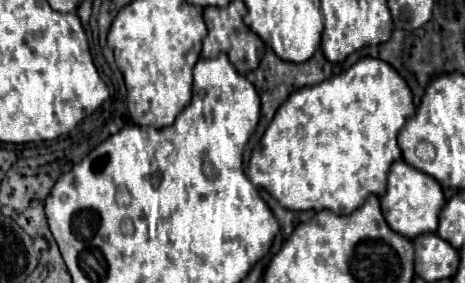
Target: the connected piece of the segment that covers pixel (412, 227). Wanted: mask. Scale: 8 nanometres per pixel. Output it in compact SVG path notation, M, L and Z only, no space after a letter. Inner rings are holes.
M398 160L390 168L388 190L380 198L380 204L382 204L382 214L386 222L392 226L392 230L396 230L398 234L404 234L406 238L416 238L416 234L436 232L438 214L444 206L444 194L436 178L416 170L404 160Z

